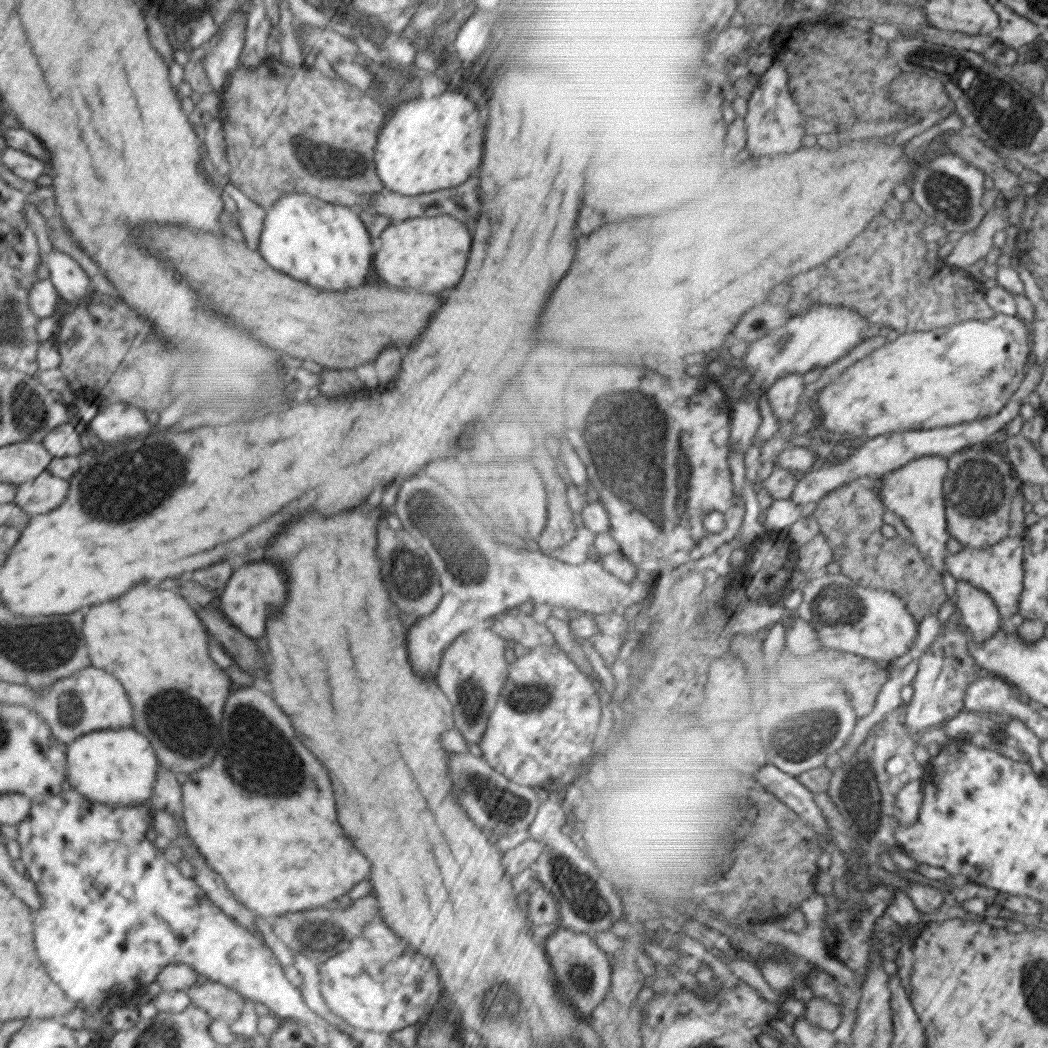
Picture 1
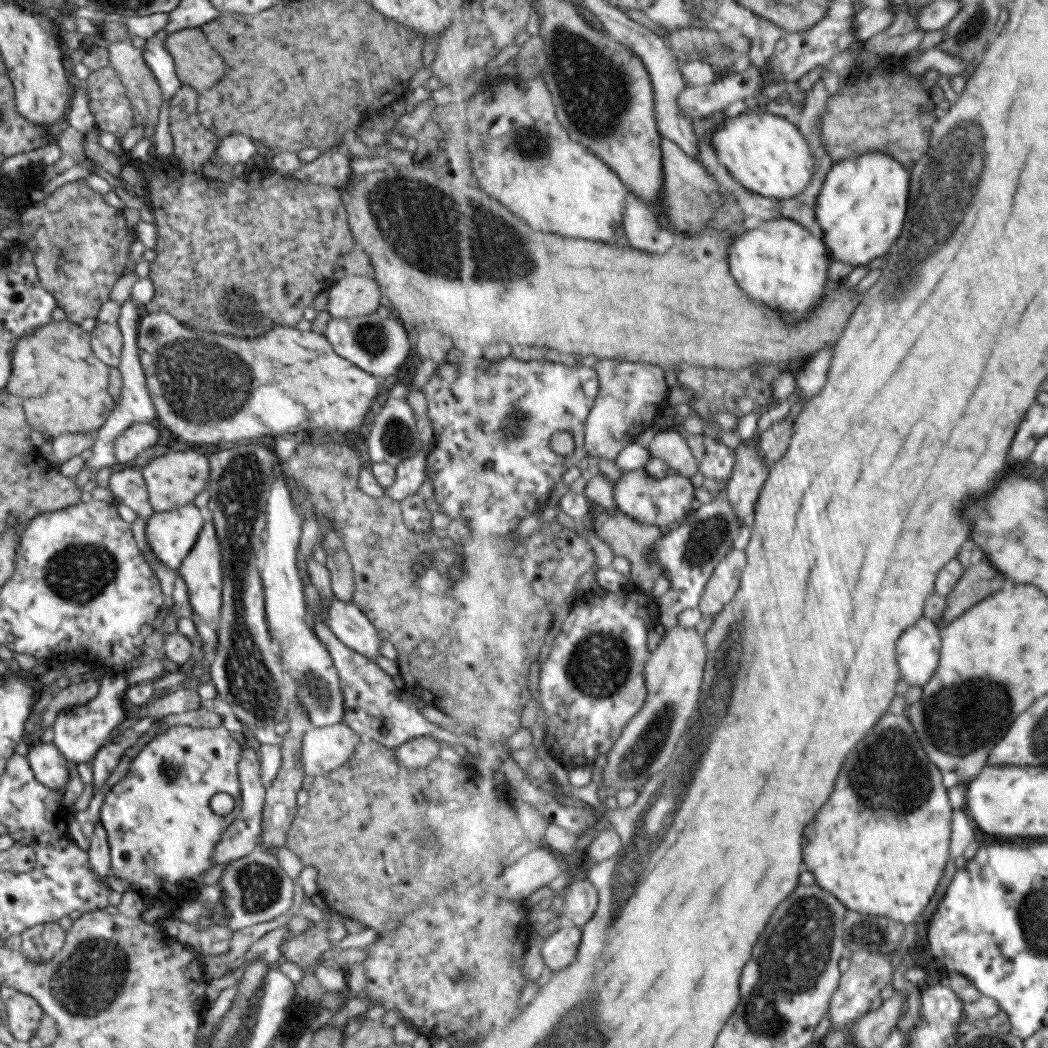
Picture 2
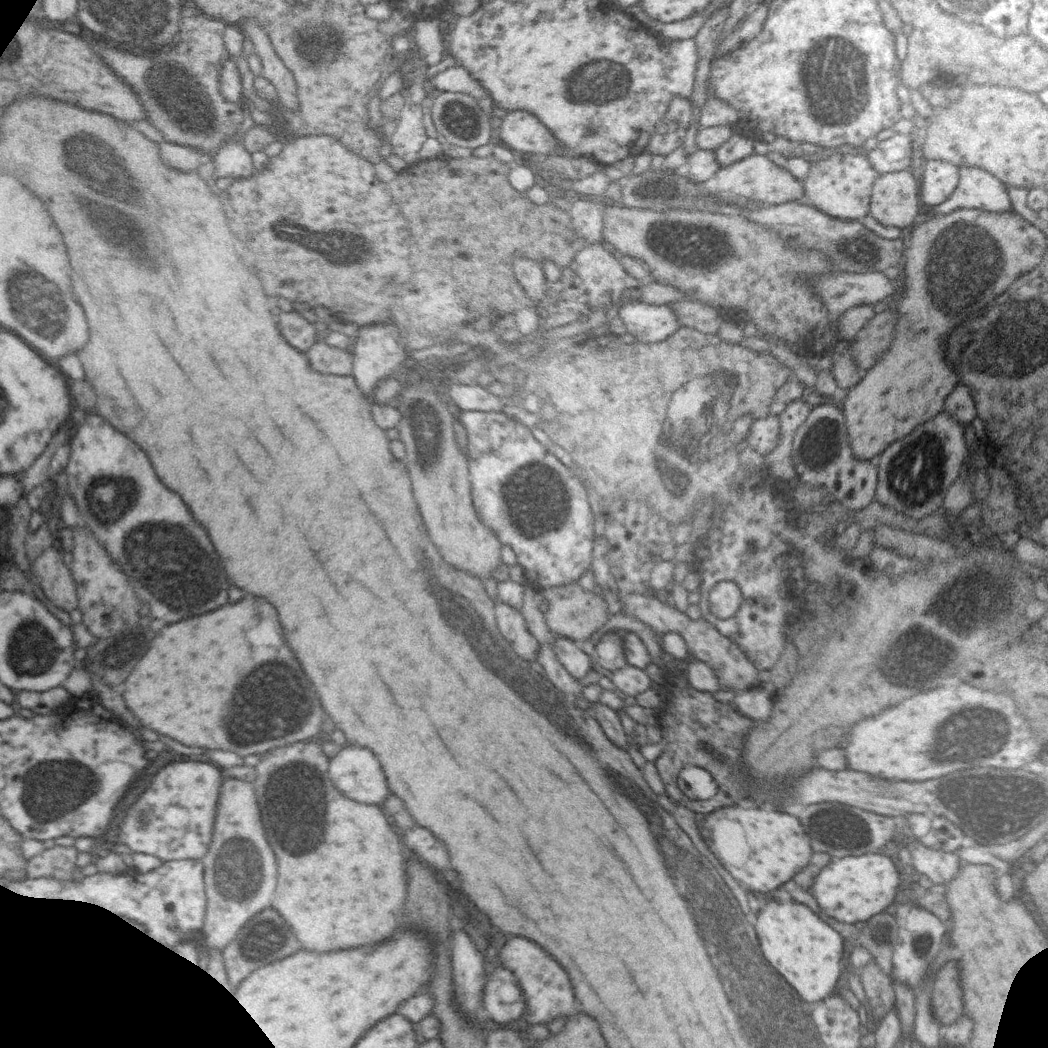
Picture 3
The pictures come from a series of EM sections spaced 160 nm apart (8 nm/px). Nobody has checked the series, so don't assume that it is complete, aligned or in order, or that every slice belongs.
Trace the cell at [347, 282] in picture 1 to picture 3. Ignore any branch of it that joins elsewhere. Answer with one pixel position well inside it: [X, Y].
[808, 954]

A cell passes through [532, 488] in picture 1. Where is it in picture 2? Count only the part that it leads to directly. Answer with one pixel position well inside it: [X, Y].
[666, 502]

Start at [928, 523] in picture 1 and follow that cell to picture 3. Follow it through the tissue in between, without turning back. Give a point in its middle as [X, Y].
[755, 178]

